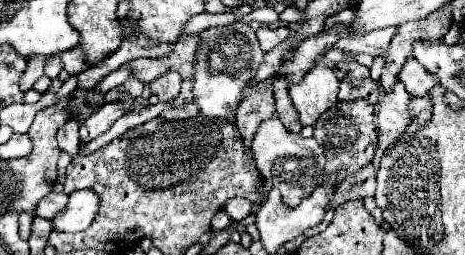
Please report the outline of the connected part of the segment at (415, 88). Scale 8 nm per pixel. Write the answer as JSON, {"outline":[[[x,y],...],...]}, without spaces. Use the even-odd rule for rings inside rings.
{"outline":[[[409,58],[401,72],[397,74],[397,80],[405,84],[405,90],[411,94],[411,96],[425,96],[431,86],[439,84],[415,58]]]}

